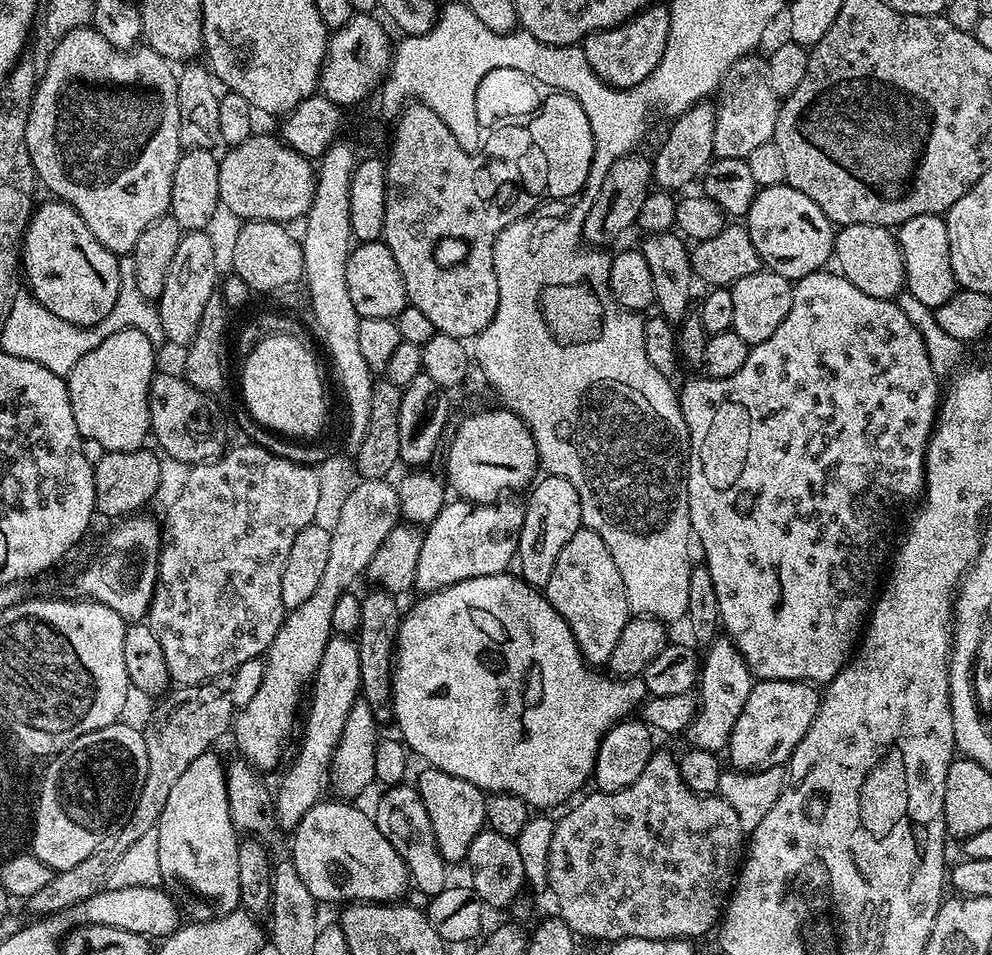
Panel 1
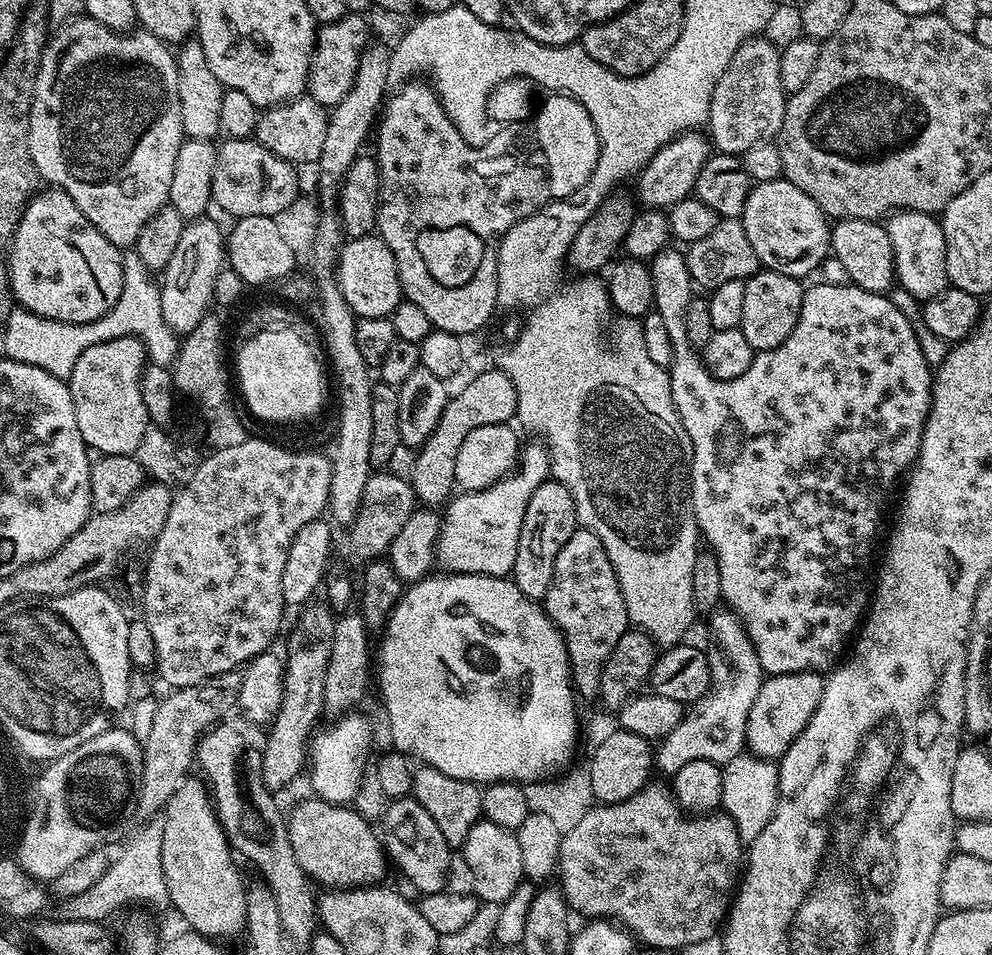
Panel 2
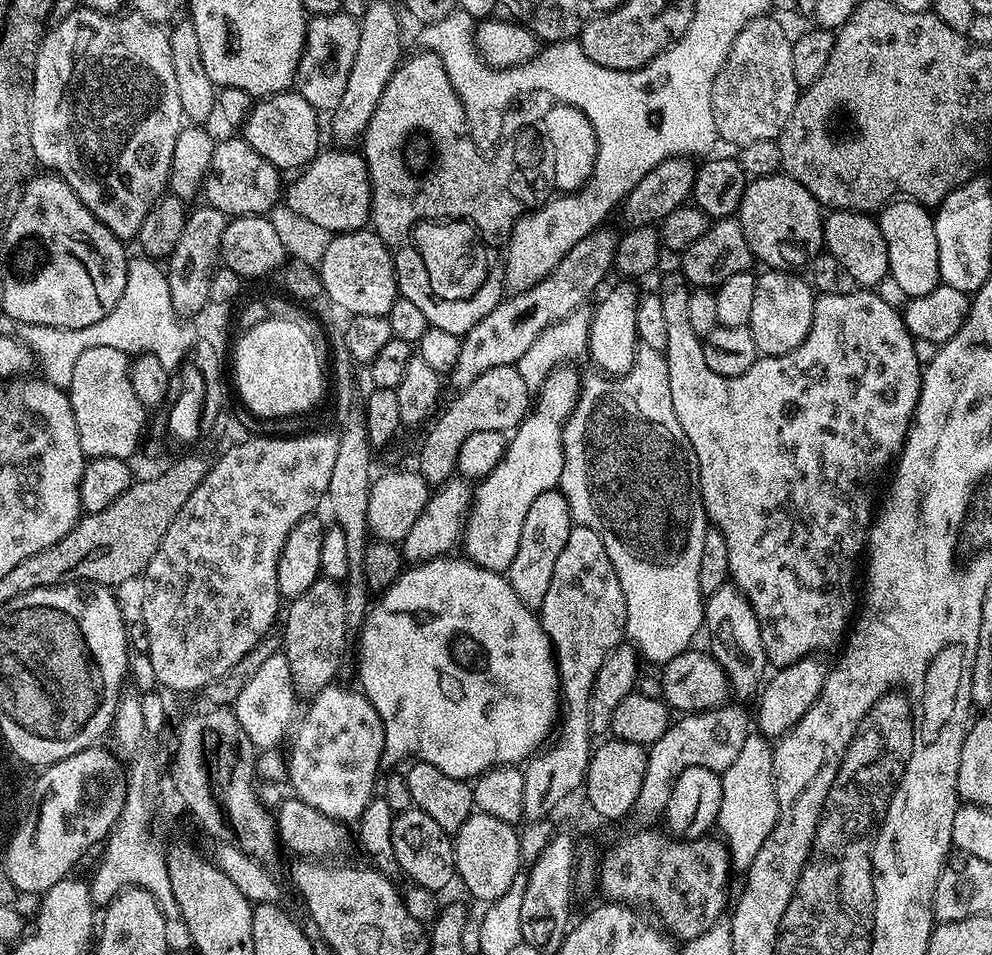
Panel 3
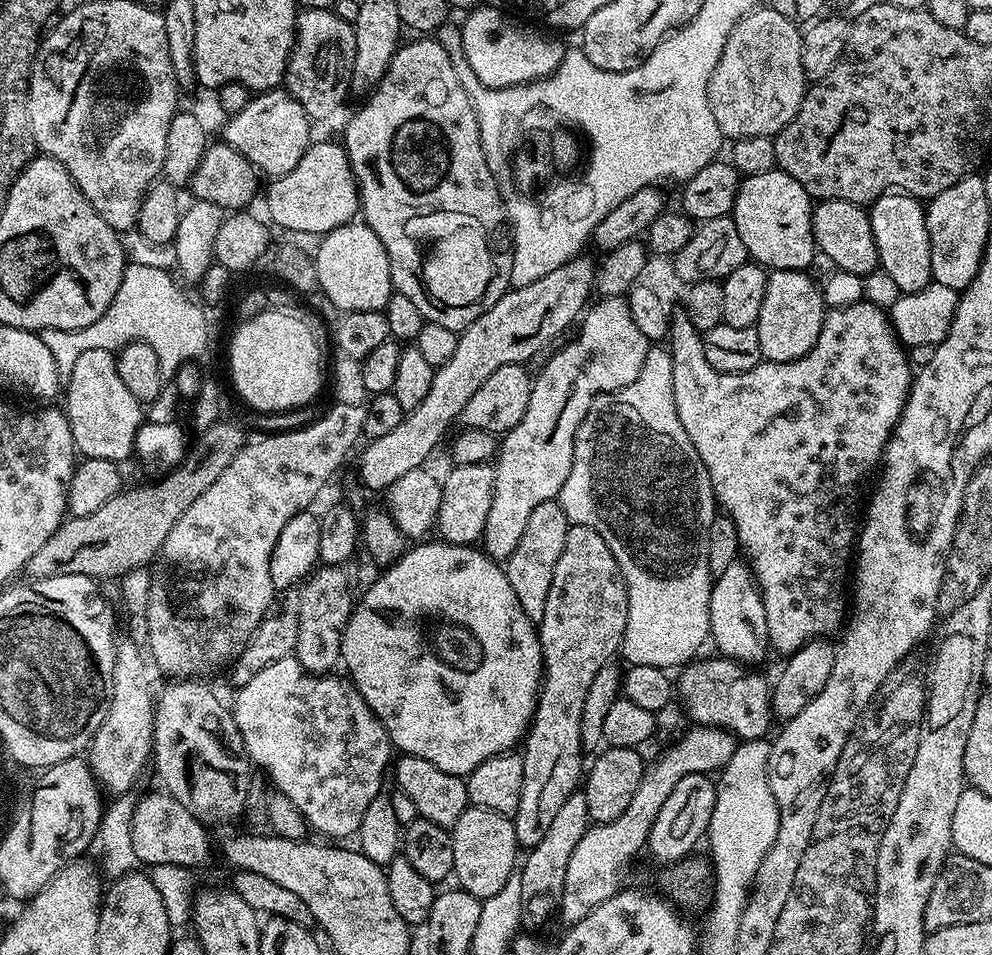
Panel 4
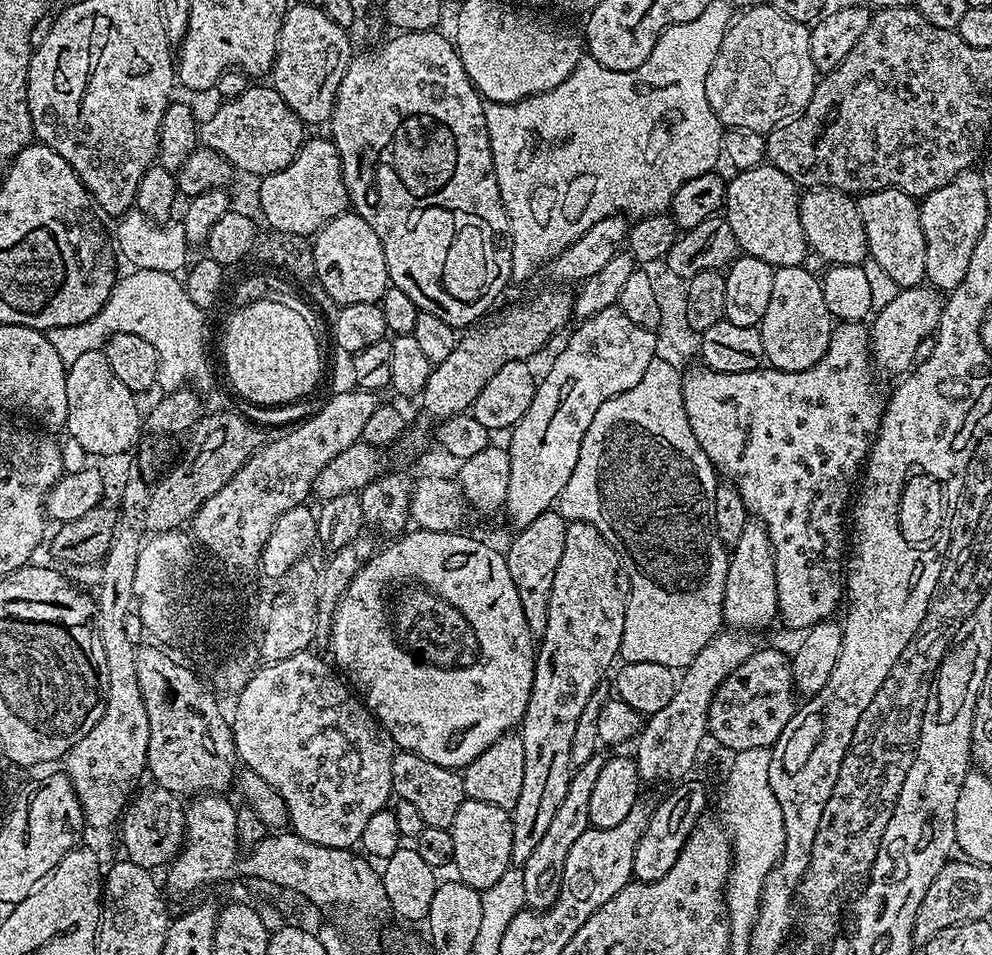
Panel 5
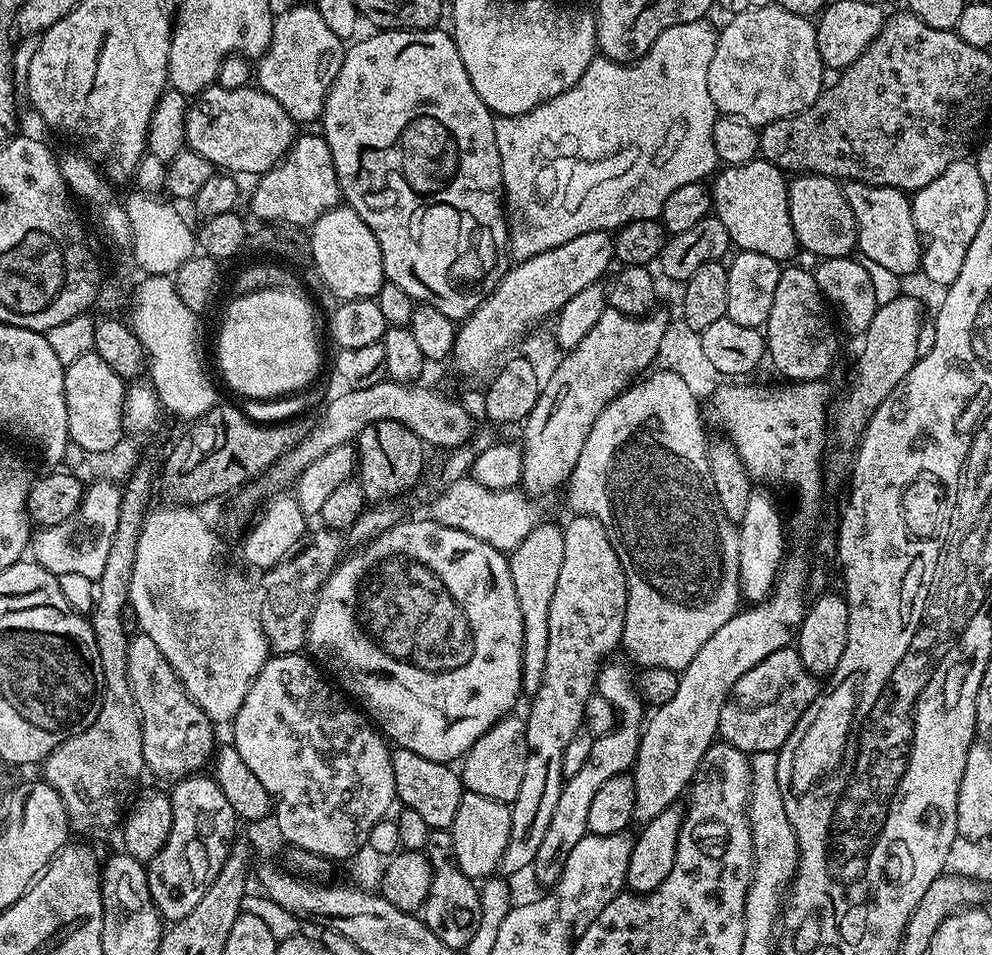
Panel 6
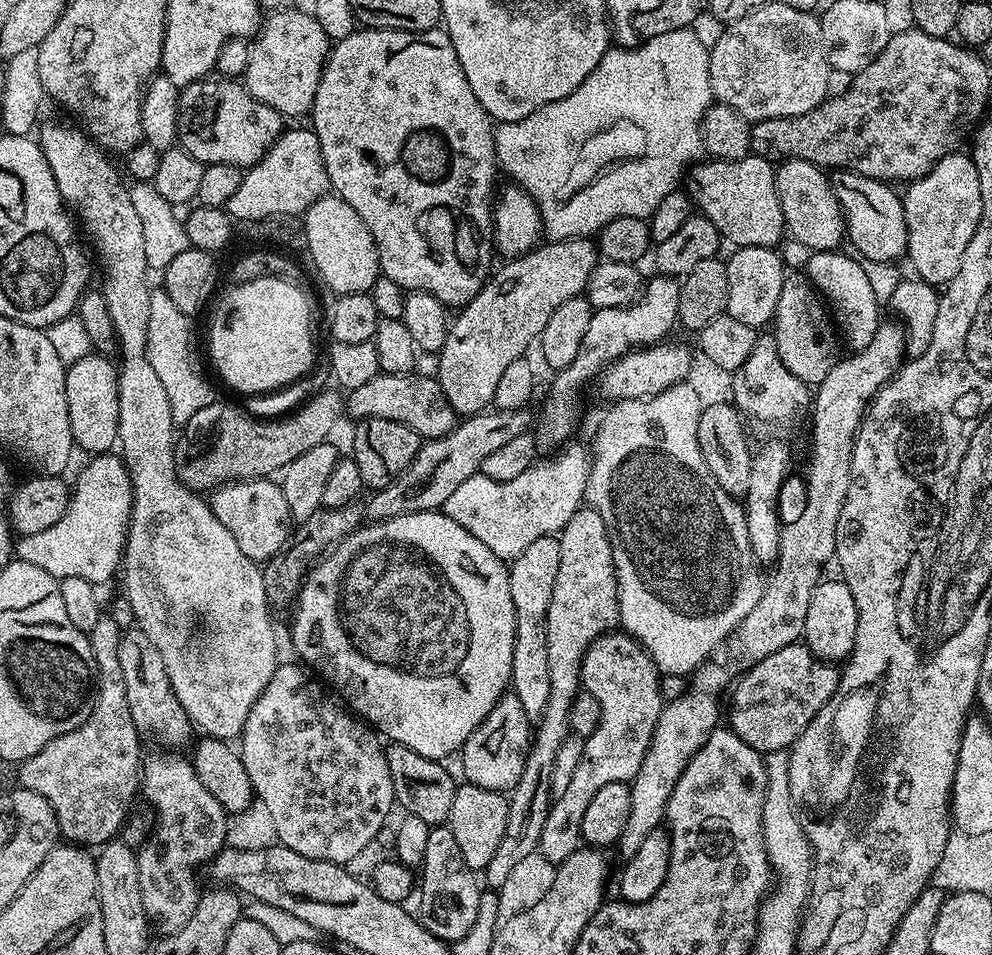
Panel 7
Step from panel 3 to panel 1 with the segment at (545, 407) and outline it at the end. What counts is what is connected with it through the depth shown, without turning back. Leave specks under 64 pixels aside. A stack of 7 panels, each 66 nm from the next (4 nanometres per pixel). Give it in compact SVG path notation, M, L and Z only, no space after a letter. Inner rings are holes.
M456 498L453 499L453 504L452 501L445 503L444 509L441 510L441 512L436 515L435 518L433 518L431 524L427 525L427 527L423 529L422 535L424 537L424 541L422 542L422 550L418 550L418 566L416 567L416 583L414 585L415 591L418 590L417 593L427 594L430 592L436 592L439 588L449 588L458 582L469 580L475 576L493 576L499 572L508 572L510 568L508 563L513 563L513 561L516 560L516 547L520 541L520 527L524 521L523 507L521 507L519 503L516 505L512 500L515 499L504 498L494 504L474 504L470 500L461 500Z

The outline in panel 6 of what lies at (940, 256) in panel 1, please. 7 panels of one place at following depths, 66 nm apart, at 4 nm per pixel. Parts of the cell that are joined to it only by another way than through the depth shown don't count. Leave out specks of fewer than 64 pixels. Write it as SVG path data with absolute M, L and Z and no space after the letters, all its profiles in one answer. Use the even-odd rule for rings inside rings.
M857 180L847 181L843 190L846 202L850 202L850 210L854 210L859 255L886 266L901 278L907 278L911 272L919 273L922 241L914 226L911 199L898 188L876 188L872 184L860 184Z

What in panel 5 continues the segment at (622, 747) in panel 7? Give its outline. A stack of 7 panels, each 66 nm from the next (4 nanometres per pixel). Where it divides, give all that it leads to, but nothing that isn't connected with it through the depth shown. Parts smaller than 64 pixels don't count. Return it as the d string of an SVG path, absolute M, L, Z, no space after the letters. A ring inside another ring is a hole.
M597 754L590 758L590 762L579 765L572 773L572 780L566 790L566 798L562 798L562 806L558 806L554 819L546 829L542 842L534 849L534 854L526 858L522 865L524 869L524 889L526 890L525 905L532 910L548 908L560 896L562 886L562 870L566 866L566 854L574 847L574 842L582 838L582 834L589 828L590 818L590 790L594 790L594 782L598 779L598 770L602 770L605 757Z

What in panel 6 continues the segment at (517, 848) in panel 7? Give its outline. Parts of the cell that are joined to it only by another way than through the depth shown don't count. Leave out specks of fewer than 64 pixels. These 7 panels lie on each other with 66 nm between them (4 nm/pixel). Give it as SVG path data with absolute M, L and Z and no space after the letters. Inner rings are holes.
M573 515L571 519L569 524L563 525L562 567L558 573L554 598L550 602L550 643L546 649L546 672L542 674L542 686L538 686L538 690L531 693L532 705L529 706L528 716L526 715L524 720L528 743L526 774L522 778L518 798L510 805L512 810L510 842L506 842L506 850L502 854L498 869L499 875L504 878L509 878L522 867L532 866L538 854L538 846L542 846L546 826L550 826L554 806L558 806L558 794L564 789L566 778L562 774L562 754L566 754L566 746L570 743L570 738L574 738L576 733L581 731L586 702L594 695L596 673L611 657L608 655L615 648L621 647L624 638L628 587L626 574L623 573L614 546L610 544L605 527L593 516Z

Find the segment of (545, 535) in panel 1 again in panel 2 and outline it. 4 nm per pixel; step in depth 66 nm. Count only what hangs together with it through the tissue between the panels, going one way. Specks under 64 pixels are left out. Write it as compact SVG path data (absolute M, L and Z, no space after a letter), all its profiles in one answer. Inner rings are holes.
M547 479L530 494L526 514L522 518L522 534L518 534L518 554L514 558L510 578L526 594L526 598L540 602L550 590L550 578L554 578L554 562L558 550L570 542L570 534L578 527L576 507L570 490L562 482Z

